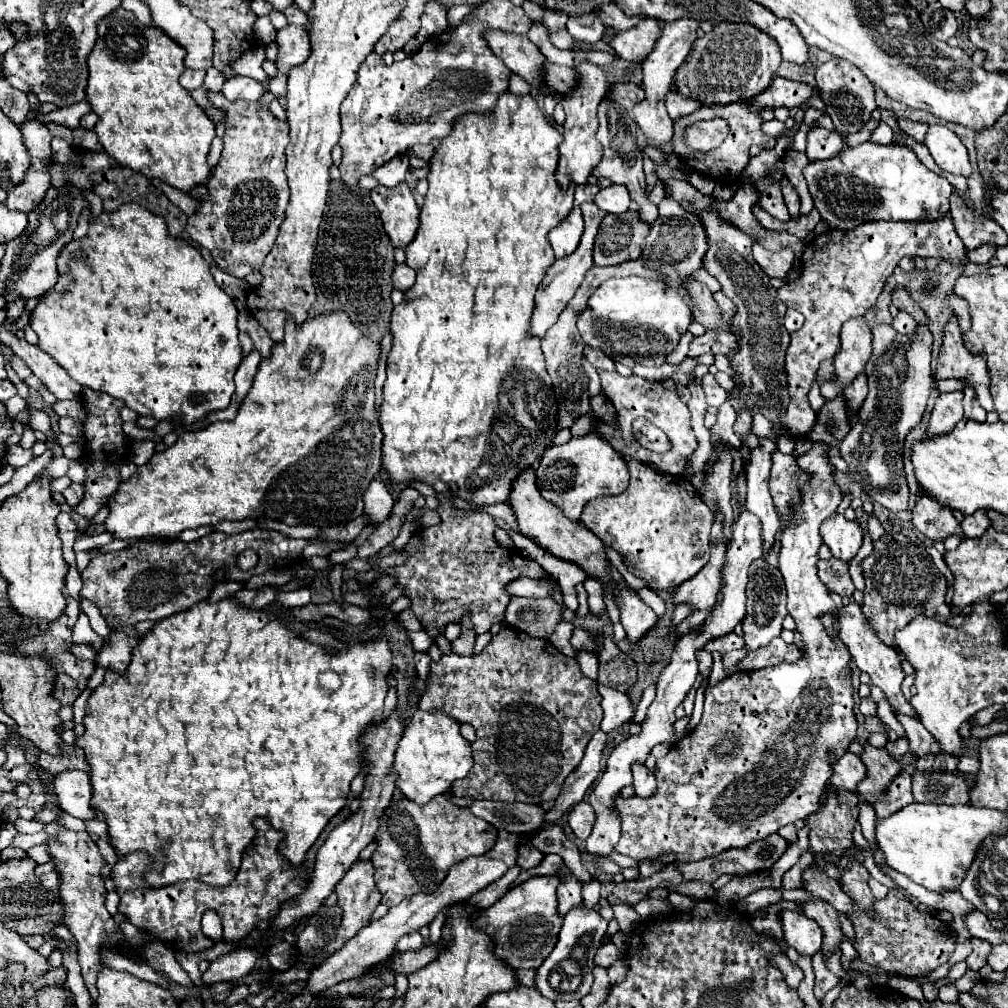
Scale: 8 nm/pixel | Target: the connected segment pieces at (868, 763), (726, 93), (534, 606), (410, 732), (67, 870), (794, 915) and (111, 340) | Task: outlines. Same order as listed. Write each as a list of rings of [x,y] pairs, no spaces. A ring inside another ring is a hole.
[[[869,742],[863,744],[861,760],[867,768],[867,776],[859,784],[859,794],[873,804],[891,784],[891,780],[901,772],[901,762],[891,758],[885,748],[875,748]]]
[[[717,24],[709,34],[697,38],[687,60],[677,68],[673,86],[679,94],[697,100],[701,106],[731,104],[765,92],[777,74],[781,52],[777,42],[749,24]]]
[[[511,598],[505,622],[535,638],[549,638],[561,622],[561,606],[551,598]]]
[[[417,710],[407,724],[403,738],[399,740],[393,772],[397,774],[397,788],[415,804],[427,804],[433,796],[443,794],[459,778],[465,778],[473,766],[471,748],[459,734],[459,724],[445,712],[421,712]]]
[[[65,830],[59,838],[49,840],[49,854],[51,860],[55,862],[57,872],[61,874],[61,886],[59,886],[59,898],[63,904],[63,920],[65,926],[71,930],[71,934],[77,940],[77,952],[79,952],[79,966],[81,966],[81,974],[85,980],[85,986],[89,988],[93,1000],[97,998],[97,974],[103,968],[101,960],[99,960],[99,946],[105,940],[103,934],[111,934],[117,928],[115,920],[111,918],[111,914],[105,908],[105,886],[103,886],[103,878],[101,878],[101,868],[105,866],[103,856],[99,854],[99,848],[95,846],[95,842],[91,840],[91,836],[87,832],[71,832]]]
[[[781,910],[781,928],[785,942],[793,946],[799,954],[803,956],[813,956],[821,948],[823,932],[819,924],[801,912],[791,912],[791,910]]]
[[[121,204],[113,212],[103,212],[97,218],[89,222],[89,232],[81,240],[71,240],[63,246],[63,250],[57,256],[57,268],[59,268],[59,282],[47,296],[41,296],[35,310],[31,312],[31,328],[39,336],[39,348],[47,354],[51,354],[73,380],[77,380],[81,386],[107,392],[109,396],[121,398],[131,410],[135,410],[141,416],[153,416],[155,420],[165,418],[177,418],[179,426],[189,426],[193,422],[205,420],[211,410],[225,410],[229,406],[229,400],[235,392],[233,376],[237,372],[237,366],[241,364],[241,344],[239,344],[239,330],[237,330],[237,308],[233,300],[215,284],[209,262],[201,256],[201,252],[193,246],[189,246],[185,240],[173,238],[167,232],[167,224],[161,216],[155,212],[139,206],[139,204]]]

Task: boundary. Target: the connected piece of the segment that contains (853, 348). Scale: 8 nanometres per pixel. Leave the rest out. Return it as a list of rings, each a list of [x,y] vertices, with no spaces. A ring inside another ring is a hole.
[[[851,318],[843,324],[841,330],[841,348],[833,360],[835,376],[829,382],[821,384],[821,396],[831,402],[835,400],[845,386],[849,386],[855,376],[865,370],[865,364],[871,356],[871,328],[865,318]]]

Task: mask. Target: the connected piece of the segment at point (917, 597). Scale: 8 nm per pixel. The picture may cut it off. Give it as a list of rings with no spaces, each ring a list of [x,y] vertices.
[[[885,532],[879,540],[873,542],[873,552],[861,562],[865,578],[865,602],[863,612],[875,626],[879,638],[885,644],[895,646],[893,632],[909,624],[915,616],[935,616],[935,620],[945,622],[951,618],[951,610],[945,604],[945,576],[933,566],[933,560],[921,540],[905,536],[903,532]]]

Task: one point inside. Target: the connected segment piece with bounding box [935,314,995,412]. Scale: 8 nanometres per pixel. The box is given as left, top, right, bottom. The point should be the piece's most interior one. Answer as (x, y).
(955, 361)

